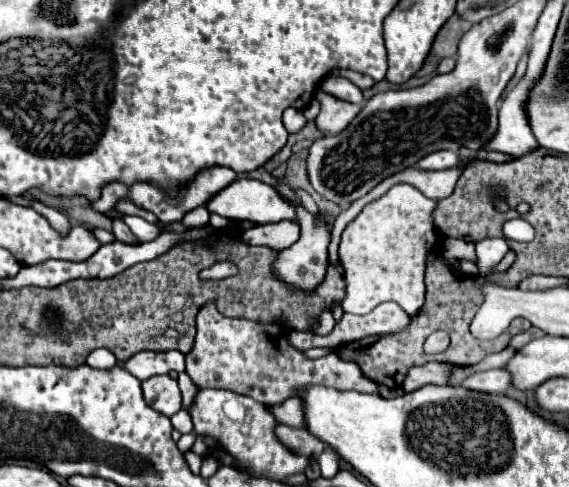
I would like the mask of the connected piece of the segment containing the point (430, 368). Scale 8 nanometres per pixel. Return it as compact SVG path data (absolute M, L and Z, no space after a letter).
M424 364L412 368L404 380L404 392L414 392L426 384L446 384L448 368L450 364Z

